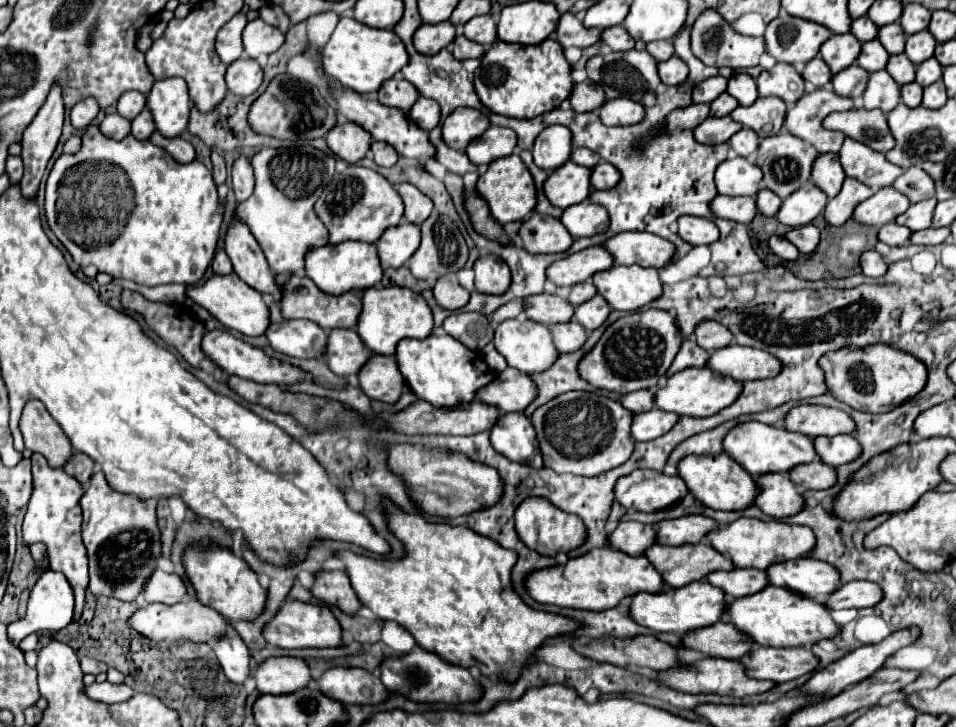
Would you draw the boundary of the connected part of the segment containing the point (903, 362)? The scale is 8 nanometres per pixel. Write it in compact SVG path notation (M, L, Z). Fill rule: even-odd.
M883 343L829 351L819 359L819 367L825 373L825 385L835 399L867 413L883 413L901 405L919 393L927 381L927 369L917 357Z

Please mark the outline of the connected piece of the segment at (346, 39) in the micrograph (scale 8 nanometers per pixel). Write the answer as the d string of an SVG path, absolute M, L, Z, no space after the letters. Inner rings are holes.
M351 17L339 19L331 39L321 51L321 63L325 75L357 93L377 91L383 81L391 79L397 71L403 69L403 65L407 65L407 59L409 55L405 51L405 45L393 31L367 27Z

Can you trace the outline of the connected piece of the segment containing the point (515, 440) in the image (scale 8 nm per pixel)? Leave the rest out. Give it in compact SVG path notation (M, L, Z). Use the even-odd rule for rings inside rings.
M505 413L489 431L491 445L511 461L543 467L531 421L523 413Z

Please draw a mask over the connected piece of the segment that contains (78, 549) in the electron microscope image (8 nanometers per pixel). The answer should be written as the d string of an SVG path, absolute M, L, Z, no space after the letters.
M33 455L33 495L27 505L25 521L23 521L23 541L33 545L41 541L47 547L47 559L53 571L65 573L69 579L73 593L75 593L75 615L73 619L81 617L81 609L85 603L85 589L89 581L87 573L87 549L81 539L81 509L79 497L83 495L83 487L75 477L69 477L63 469L53 469L45 461L43 455Z

